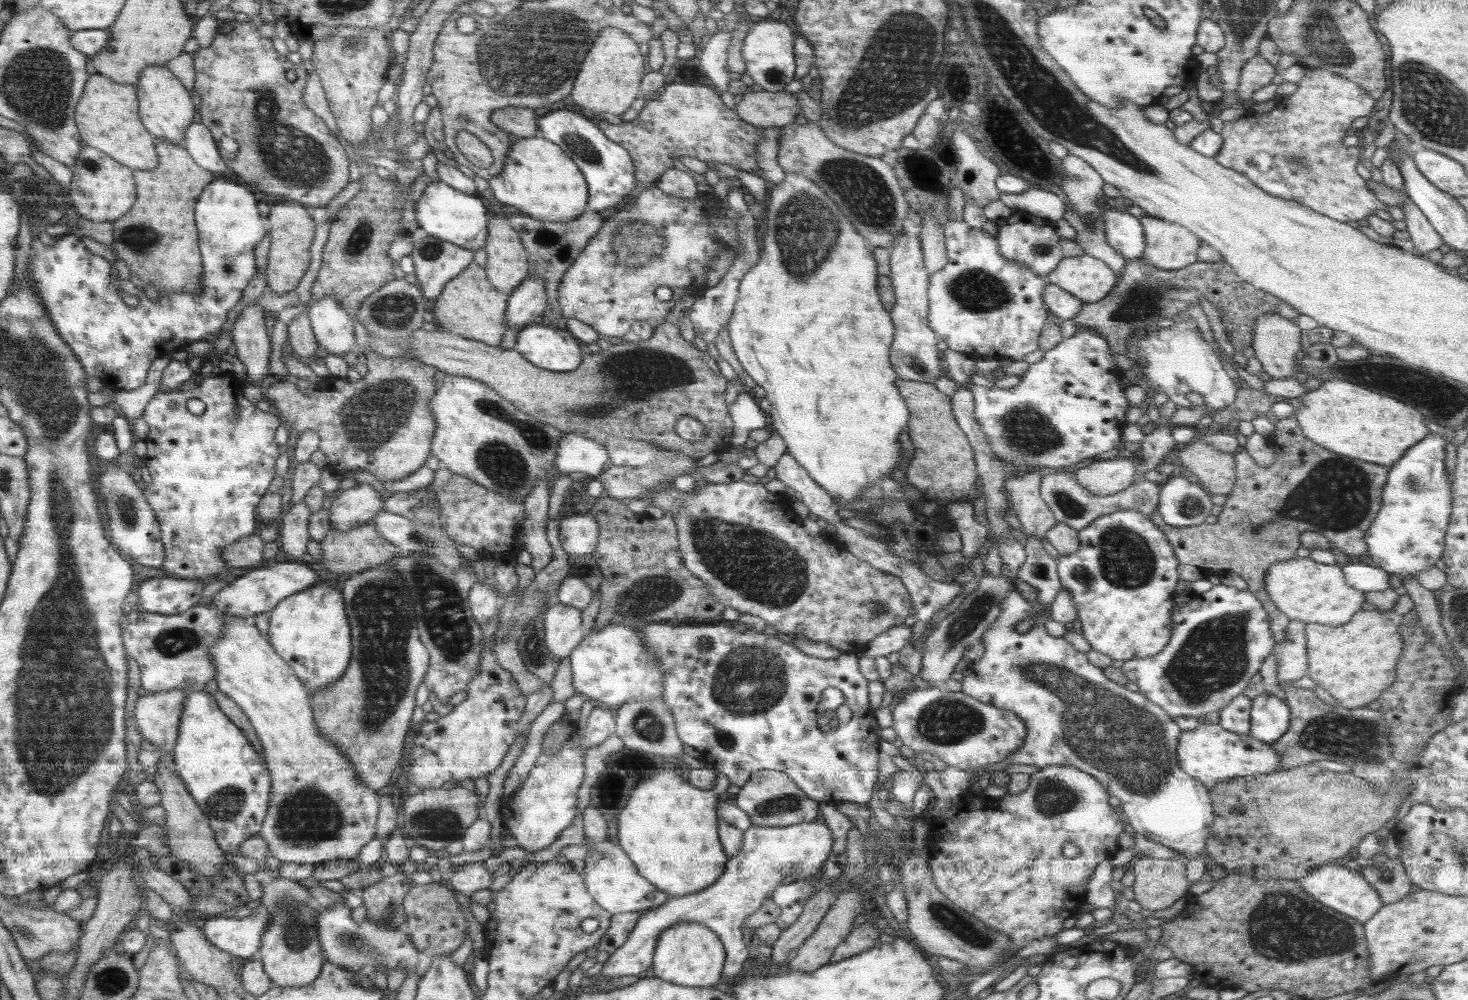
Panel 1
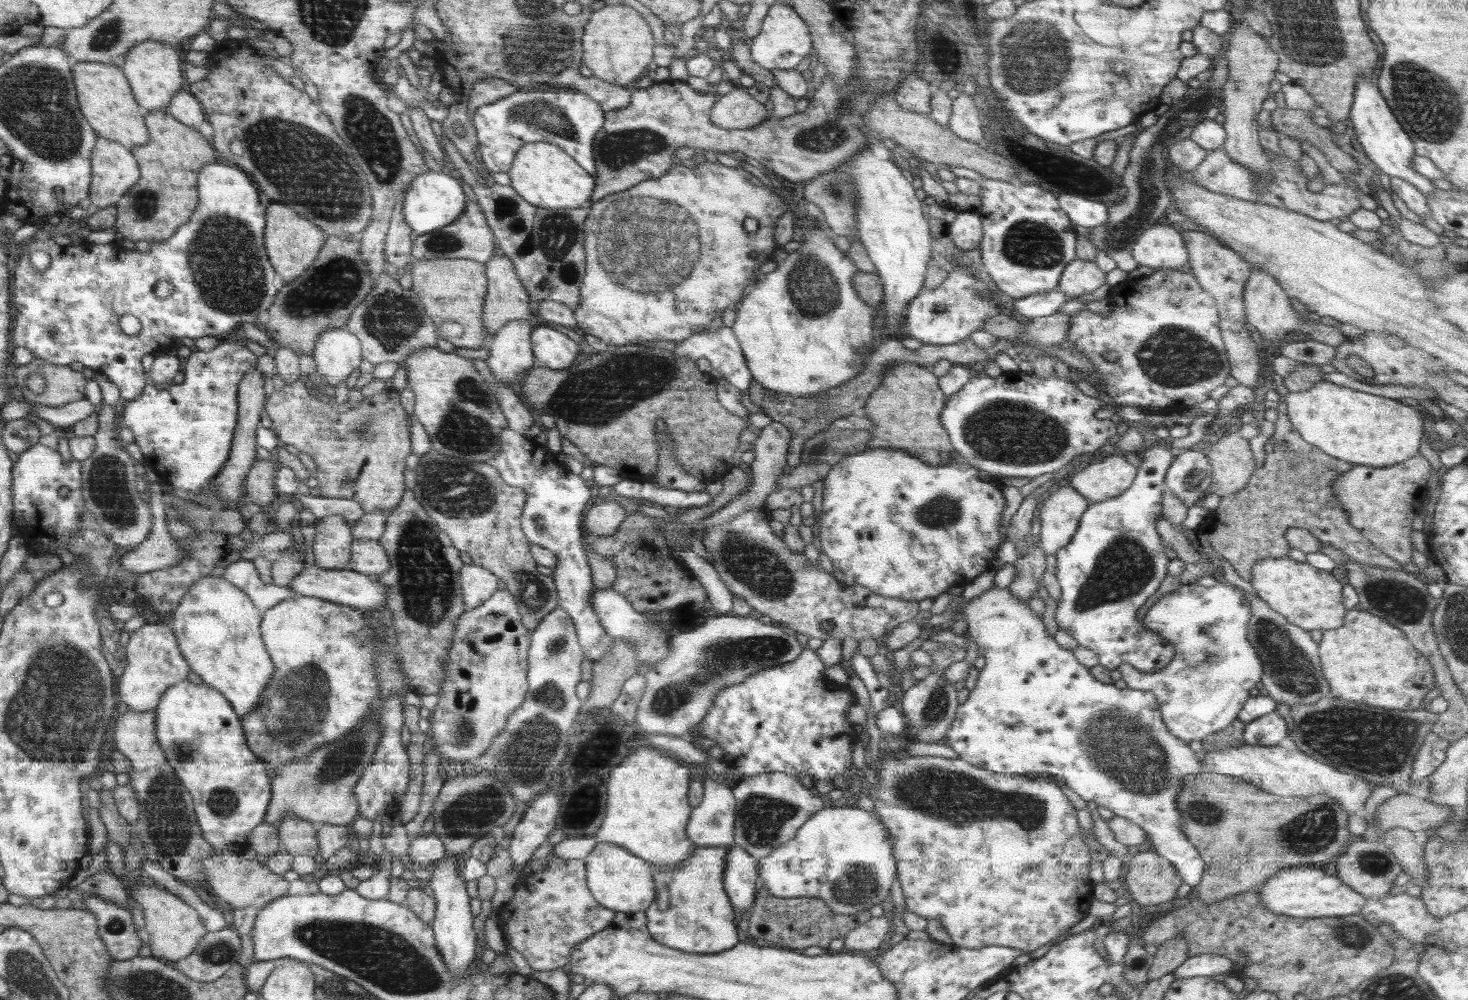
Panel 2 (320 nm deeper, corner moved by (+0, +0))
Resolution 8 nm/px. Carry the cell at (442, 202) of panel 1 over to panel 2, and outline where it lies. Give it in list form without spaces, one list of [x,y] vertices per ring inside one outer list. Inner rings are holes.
[[[428,171],[418,175],[404,194],[402,214],[404,222],[417,235],[431,233],[432,230],[443,229],[456,222],[467,208],[466,196],[462,186],[454,180],[453,174],[444,171]]]

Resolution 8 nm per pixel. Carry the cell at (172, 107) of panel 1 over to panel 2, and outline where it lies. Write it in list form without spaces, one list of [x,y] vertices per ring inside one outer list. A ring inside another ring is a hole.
[[[154,39],[147,40],[132,48],[124,59],[124,64],[121,64],[123,73],[131,83],[137,102],[146,110],[146,113],[166,110],[175,94],[187,86],[185,78],[182,77],[180,56],[173,46]]]

